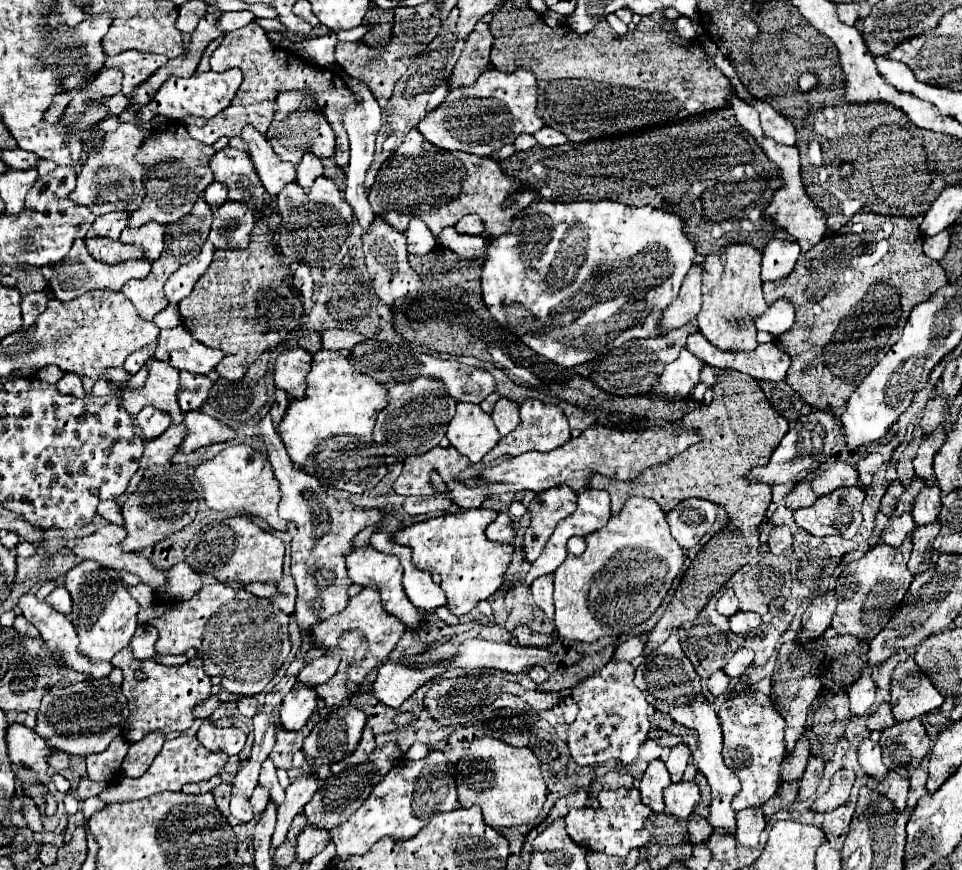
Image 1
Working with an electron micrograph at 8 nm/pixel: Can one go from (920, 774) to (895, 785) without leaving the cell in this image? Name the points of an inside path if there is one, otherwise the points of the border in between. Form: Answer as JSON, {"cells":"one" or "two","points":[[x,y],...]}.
{"cells":"two","points":[[906,812],[907,797],[909,794],[910,787],[909,776]]}

